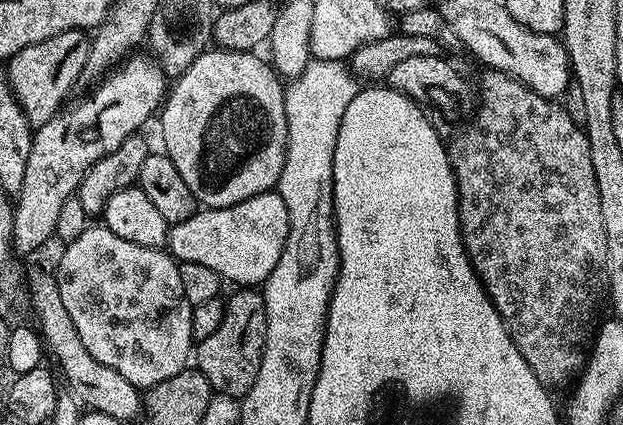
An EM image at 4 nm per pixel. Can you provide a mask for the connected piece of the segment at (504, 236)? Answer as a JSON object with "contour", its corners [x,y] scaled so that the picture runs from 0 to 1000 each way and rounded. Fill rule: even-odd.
{"contour":[[[783,167],[775,188],[775,247],[745,320],[721,329],[724,398],[730,412],[730,435],[737,459],[737,548],[743,562],[743,591],[756,609],[782,699],[791,711],[798,739],[807,753],[820,802],[836,824],[836,842],[849,852],[849,871],[862,880],[872,911],[891,918],[909,894],[921,896],[942,852],[945,821],[955,798],[961,744],[961,713],[970,713],[974,678],[974,572],[971,569],[971,520],[965,513],[965,466],[958,456],[958,419],[952,409],[952,381],[945,372],[942,315],[931,292],[913,278],[909,252],[891,235],[876,235],[868,221],[839,205],[820,186],[812,169]]]}

